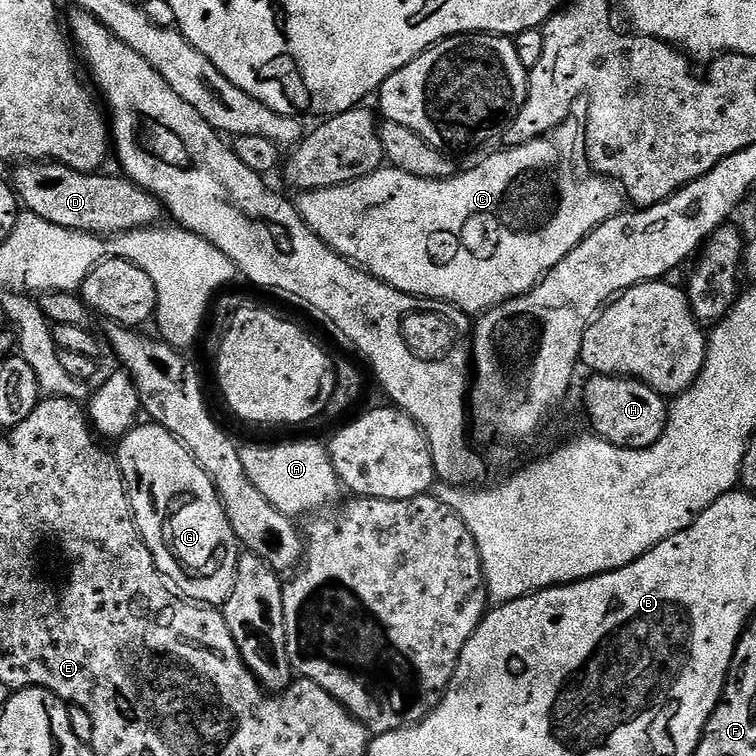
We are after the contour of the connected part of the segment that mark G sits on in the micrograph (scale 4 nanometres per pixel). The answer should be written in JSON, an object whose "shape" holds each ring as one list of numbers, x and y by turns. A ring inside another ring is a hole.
{"shape":[[155,422,147,423,137,423,119,437,120,449,114,452,120,461,124,485,128,488,128,501,132,507,132,516,136,519,136,529,150,550,157,570,181,597,205,606,223,606,226,598,230,598,230,590,234,586,236,563,242,553,240,541,202,466,198,466,196,459,166,429]]}

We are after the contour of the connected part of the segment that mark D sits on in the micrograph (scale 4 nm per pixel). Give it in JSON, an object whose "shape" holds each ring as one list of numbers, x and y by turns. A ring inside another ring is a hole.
{"shape":[[24,162,17,168,20,169,14,179,14,191,19,203,54,226,111,238,122,232,132,232,135,228,150,228,161,223,159,202,123,175,76,172,55,162]]}

